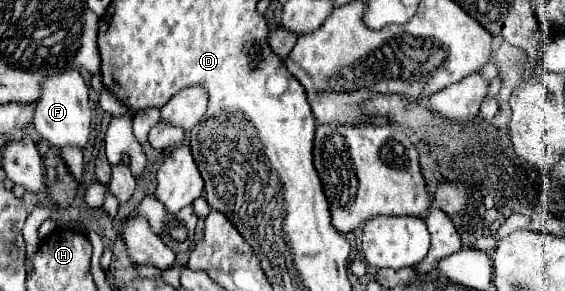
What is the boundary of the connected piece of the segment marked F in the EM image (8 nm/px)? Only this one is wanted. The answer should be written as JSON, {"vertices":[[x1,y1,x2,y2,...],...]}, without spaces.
{"vertices":[[67,70,63,74,55,74,43,82,41,98,35,104,35,130,55,148,77,146,83,148,91,134,91,108,89,108,89,92,83,76,77,70]]}

